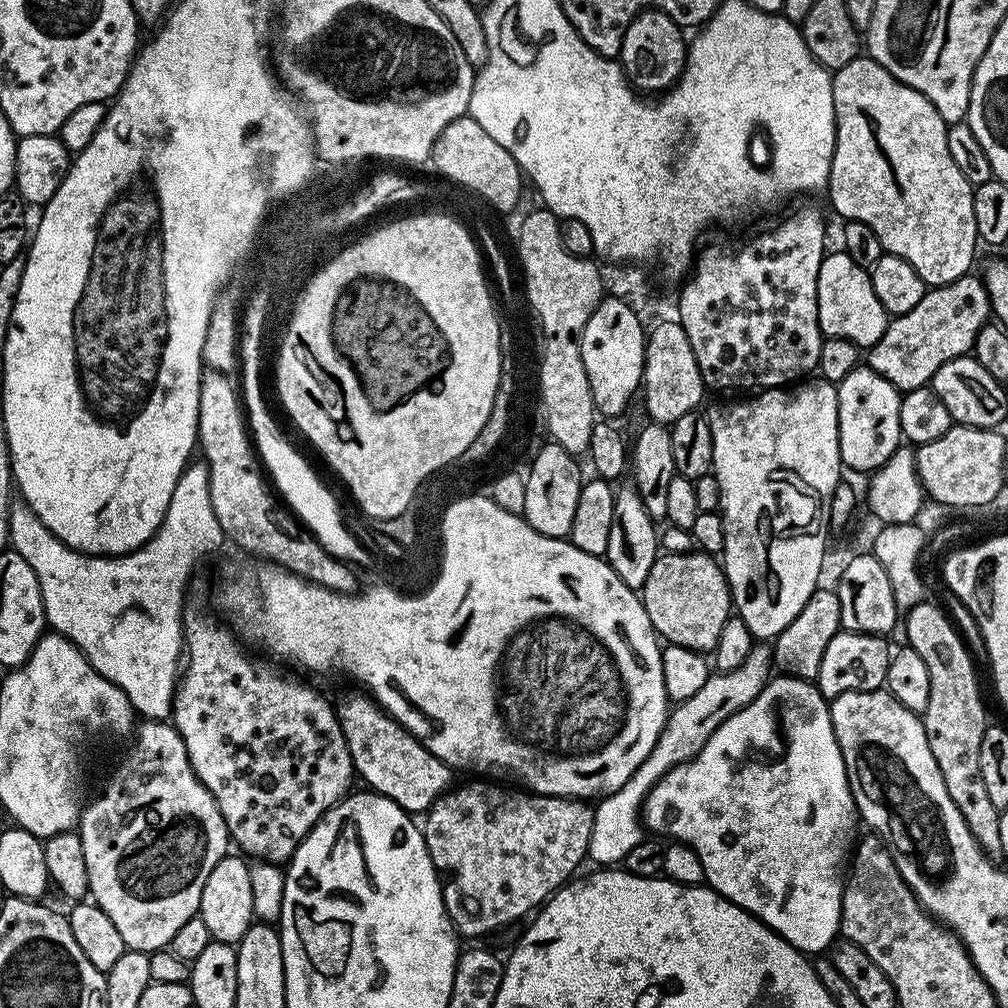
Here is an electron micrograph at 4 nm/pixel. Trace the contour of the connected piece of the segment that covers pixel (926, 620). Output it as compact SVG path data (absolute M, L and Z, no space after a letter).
M928 603L915 604L902 620L902 627L908 635L907 647L913 648L922 657L922 662L926 662L926 670L930 670L930 702L922 714L924 729L934 762L938 762L938 770L950 781L952 800L960 805L960 813L970 834L974 834L988 857L1000 858L1005 855L1002 850L1001 809L990 802L986 782L982 782L982 738L990 727L990 720L984 713L976 668L947 614L938 605Z

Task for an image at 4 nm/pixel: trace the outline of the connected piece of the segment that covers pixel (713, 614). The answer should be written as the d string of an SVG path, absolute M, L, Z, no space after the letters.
M699 550L660 554L640 589L640 597L652 628L665 643L685 646L687 649L705 654L716 648L722 627L732 615L734 606L723 565L711 553Z

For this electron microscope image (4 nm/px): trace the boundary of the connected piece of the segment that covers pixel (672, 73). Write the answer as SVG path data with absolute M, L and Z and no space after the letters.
M649 8L639 12L630 22L626 34L622 38L622 50L618 63L624 70L633 88L644 92L660 94L672 87L684 70L686 59L685 29L674 23L670 17L658 8Z

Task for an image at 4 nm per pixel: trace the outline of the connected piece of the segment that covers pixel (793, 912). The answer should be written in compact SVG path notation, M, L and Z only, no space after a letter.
M776 674L764 685L764 689L753 700L732 716L727 716L710 734L710 738L702 746L702 750L685 764L674 766L665 776L648 792L642 805L642 824L649 833L665 832L672 836L673 841L689 844L696 851L704 867L704 878L707 887L719 892L739 908L744 908L764 925L777 932L787 944L792 944L798 951L805 954L831 949L840 931L840 911L846 883L846 865L850 860L850 853L857 843L856 824L858 813L852 791L848 785L846 766L842 758L842 750L836 741L834 726L832 725L832 710L829 701L824 699L820 689L810 680L799 680L797 676Z

